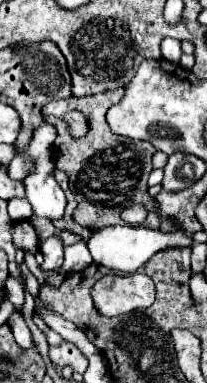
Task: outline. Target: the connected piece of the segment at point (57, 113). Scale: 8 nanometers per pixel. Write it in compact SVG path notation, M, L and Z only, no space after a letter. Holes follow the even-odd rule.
M113 89L113 91L105 91L99 95L89 95L89 97L69 97L69 99L61 99L55 103L47 103L47 107L43 107L43 113L47 115L47 123L55 125L59 135L53 143L55 147L55 167L63 169L69 175L69 183L71 183L71 191L77 197L79 205L75 209L75 221L83 227L95 227L95 219L105 219L107 215L111 215L111 225L121 223L119 213L125 207L143 203L145 207L149 207L149 223L157 225L157 219L153 217L153 207L155 207L155 199L149 195L147 191L147 177L151 173L151 157L155 153L155 147L149 141L133 141L127 137L119 137L113 135L109 131L109 125L105 121L105 117L93 117L93 109L109 109L111 105L119 103L123 99L125 91L121 89ZM81 109L91 109L91 117L89 117L89 131L85 135L85 139L73 139L67 121L63 119L63 113L69 111L81 111Z

